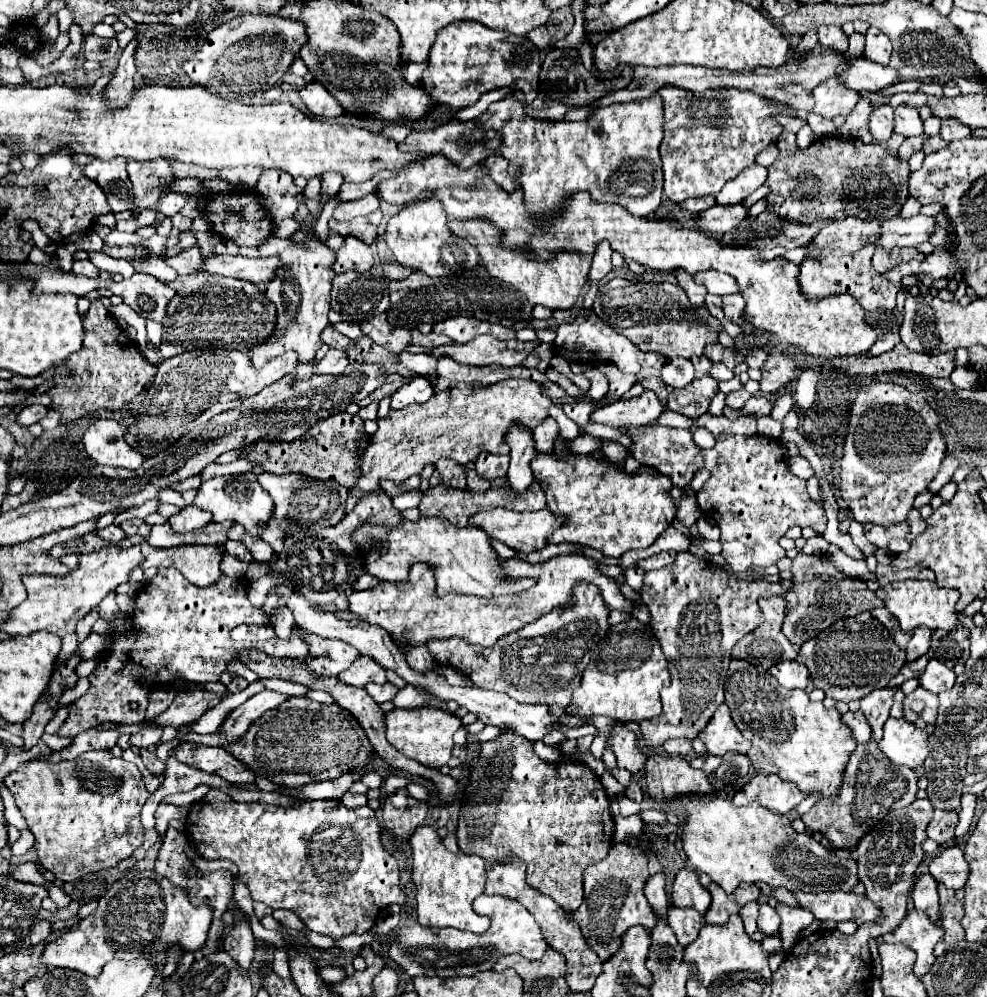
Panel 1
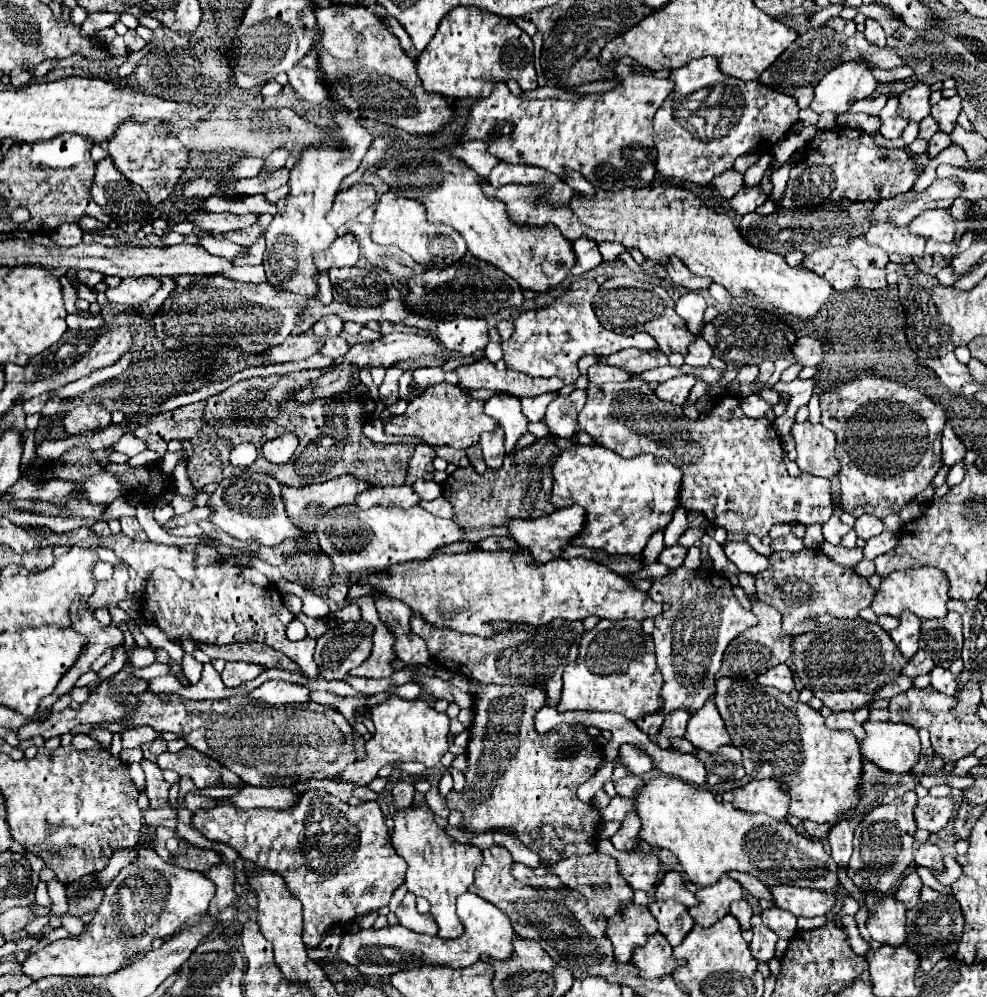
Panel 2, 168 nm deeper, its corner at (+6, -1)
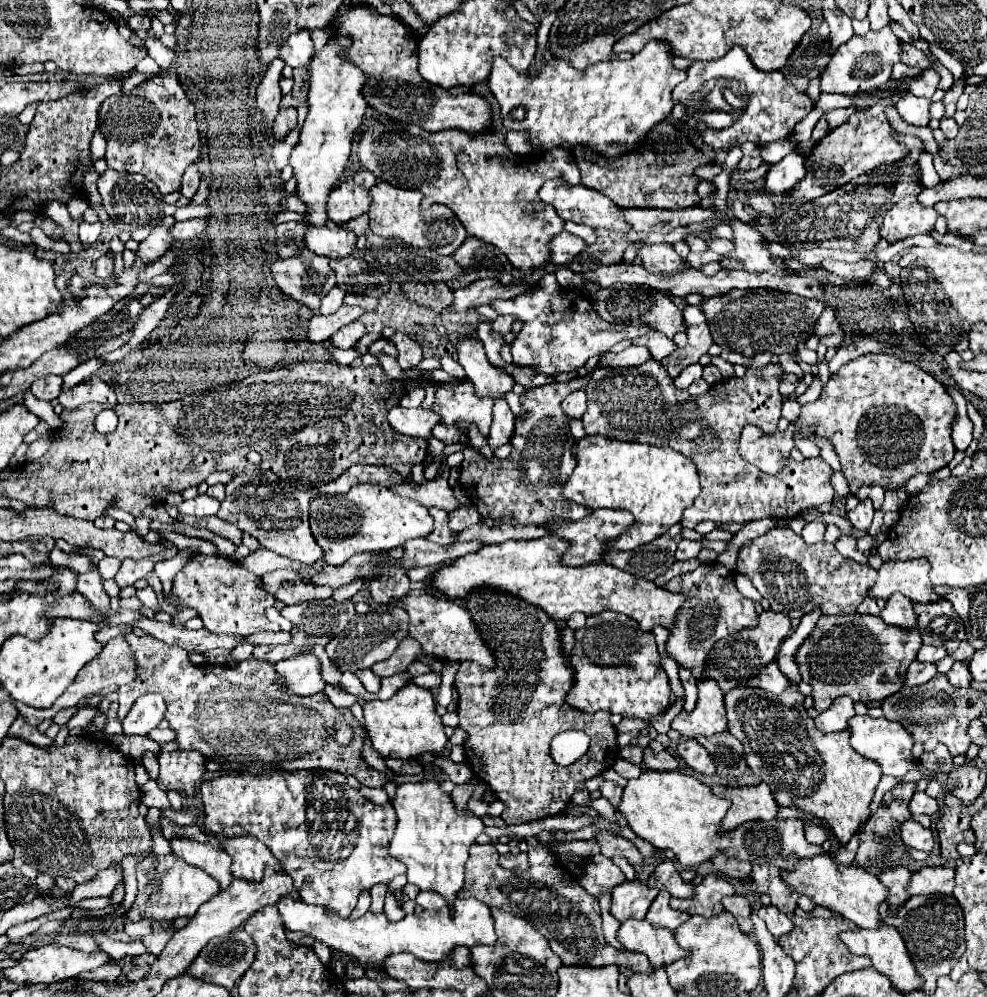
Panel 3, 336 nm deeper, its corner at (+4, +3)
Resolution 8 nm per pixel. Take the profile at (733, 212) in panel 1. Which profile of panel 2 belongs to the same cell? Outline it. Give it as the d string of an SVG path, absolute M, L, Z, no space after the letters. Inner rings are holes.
M743 188L739 190L731 200L729 200L729 206L735 214L743 216L743 214L749 214L749 212L755 212L757 206L761 206L763 202L767 200L765 194L759 192L759 188Z

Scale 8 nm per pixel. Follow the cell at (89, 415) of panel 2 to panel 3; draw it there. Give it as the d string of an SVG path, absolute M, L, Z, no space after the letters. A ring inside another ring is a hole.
M87 378L83 382L79 382L77 386L69 388L69 390L61 390L59 394L59 404L67 410L77 408L77 404L85 404L85 402L101 402L101 404L115 404L115 392L109 388L107 382L103 382L101 378Z

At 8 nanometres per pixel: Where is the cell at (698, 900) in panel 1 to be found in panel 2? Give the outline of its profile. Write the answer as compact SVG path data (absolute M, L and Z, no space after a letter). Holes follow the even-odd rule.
M667 872L665 874L665 878L661 880L661 884L657 886L655 900L679 900L687 908L691 908L691 906L695 906L699 902L695 898L695 894L685 888L685 882L683 882L683 878L681 878L679 872Z

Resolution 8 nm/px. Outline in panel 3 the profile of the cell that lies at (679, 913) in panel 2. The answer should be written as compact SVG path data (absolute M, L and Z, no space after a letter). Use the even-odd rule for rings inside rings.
M661 890L657 894L657 898L653 900L653 904L649 906L649 912L647 912L645 920L649 920L655 926L663 926L663 928L669 928L669 930L677 930L683 922L689 920L689 914L679 912L679 910L673 910L669 906L669 898L671 898L669 892Z

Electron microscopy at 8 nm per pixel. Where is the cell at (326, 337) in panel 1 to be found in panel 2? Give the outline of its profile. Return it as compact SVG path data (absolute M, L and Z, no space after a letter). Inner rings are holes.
M327 316L313 326L313 332L317 334L317 338L335 338L343 332L343 320L339 316Z

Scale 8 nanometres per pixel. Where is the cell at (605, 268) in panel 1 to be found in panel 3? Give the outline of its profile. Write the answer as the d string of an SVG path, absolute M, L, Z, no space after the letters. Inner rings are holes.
M563 230L549 244L549 262L557 264L557 266L565 266L577 254L581 254L583 248L585 248L585 242L579 236L573 236L567 230Z

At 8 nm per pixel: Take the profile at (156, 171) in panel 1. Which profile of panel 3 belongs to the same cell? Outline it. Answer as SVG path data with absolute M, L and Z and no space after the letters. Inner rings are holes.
M159 72L129 94L119 92L105 98L99 110L99 130L107 140L105 160L109 168L143 174L161 190L161 194L179 190L185 168L201 156L195 106L173 72ZM179 144L193 144L193 152Z

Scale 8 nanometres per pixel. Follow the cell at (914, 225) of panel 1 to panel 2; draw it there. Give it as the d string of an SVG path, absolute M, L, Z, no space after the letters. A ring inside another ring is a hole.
M927 210L917 216L907 230L915 236L935 242L953 242L955 240L955 220L949 210Z

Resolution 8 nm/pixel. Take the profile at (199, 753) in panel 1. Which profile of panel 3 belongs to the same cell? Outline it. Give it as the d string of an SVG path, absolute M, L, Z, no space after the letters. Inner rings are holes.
M175 750L159 754L161 774L157 784L163 792L179 792L185 796L195 796L197 784L205 774L205 756L195 750Z

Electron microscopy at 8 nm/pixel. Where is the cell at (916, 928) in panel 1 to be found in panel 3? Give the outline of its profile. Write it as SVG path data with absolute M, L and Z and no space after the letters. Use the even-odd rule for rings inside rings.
M819 854L813 858L795 858L793 868L783 868L783 878L789 886L793 886L799 894L809 896L815 906L831 908L845 918L853 920L859 928L877 928L881 918L877 914L877 906L885 902L887 890L879 882L879 878L859 866L843 866L833 860L829 854Z

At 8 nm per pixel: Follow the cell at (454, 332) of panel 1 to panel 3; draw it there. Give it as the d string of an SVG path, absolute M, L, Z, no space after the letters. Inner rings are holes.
M461 336L457 342L459 362L467 372L467 378L475 384L475 392L479 398L499 400L505 392L509 392L515 380L503 370L495 368L485 354L483 342L479 338Z

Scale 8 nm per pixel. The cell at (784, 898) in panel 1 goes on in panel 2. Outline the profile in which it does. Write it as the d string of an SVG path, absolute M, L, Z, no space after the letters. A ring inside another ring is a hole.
M731 872L729 874L731 878L735 878L749 894L753 894L755 898L765 898L765 900L771 900L771 892L767 886L763 886L757 878L749 876L749 874L739 874L739 872Z

